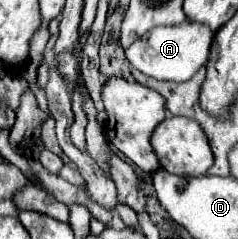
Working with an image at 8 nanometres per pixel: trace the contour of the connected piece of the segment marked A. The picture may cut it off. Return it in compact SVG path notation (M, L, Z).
M181 22L175 26L157 26L151 28L145 36L137 38L127 50L125 56L131 66L151 78L157 80L173 80L173 82L187 82L191 76L207 62L209 48L213 42L213 32L209 26L201 22Z

